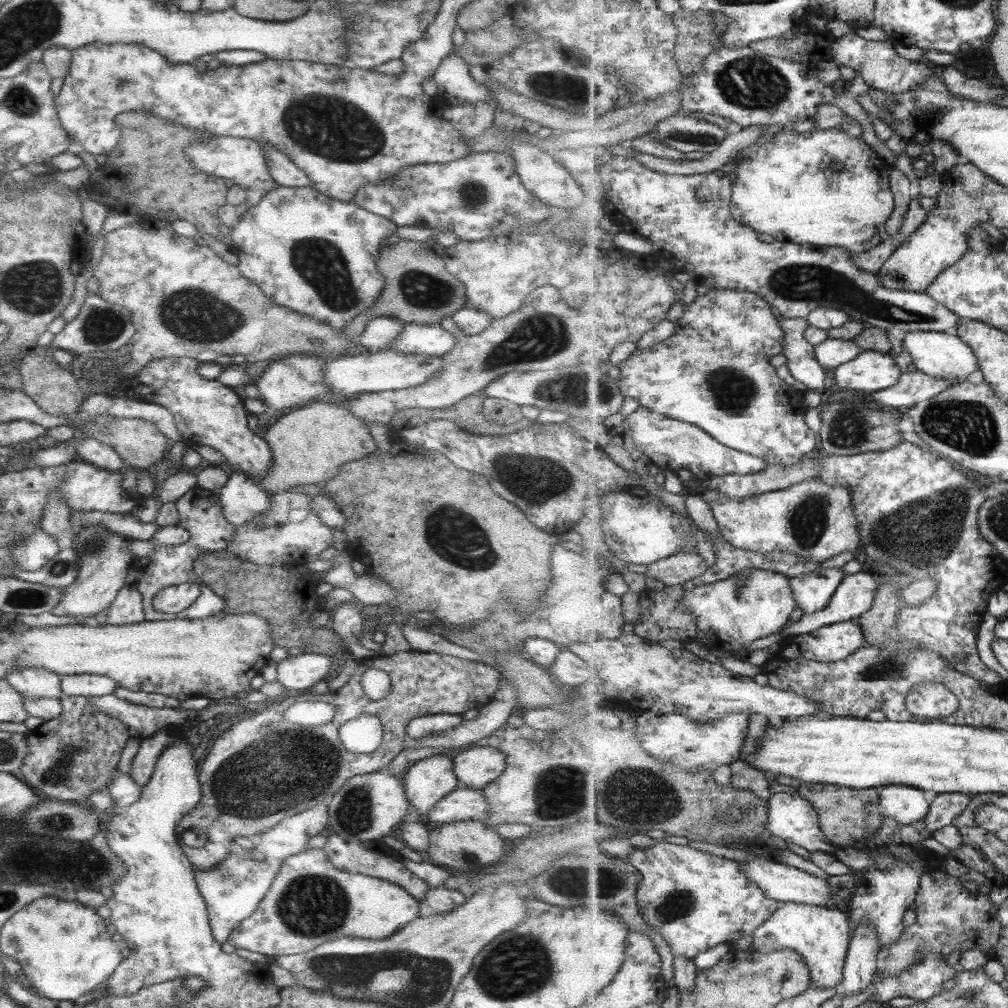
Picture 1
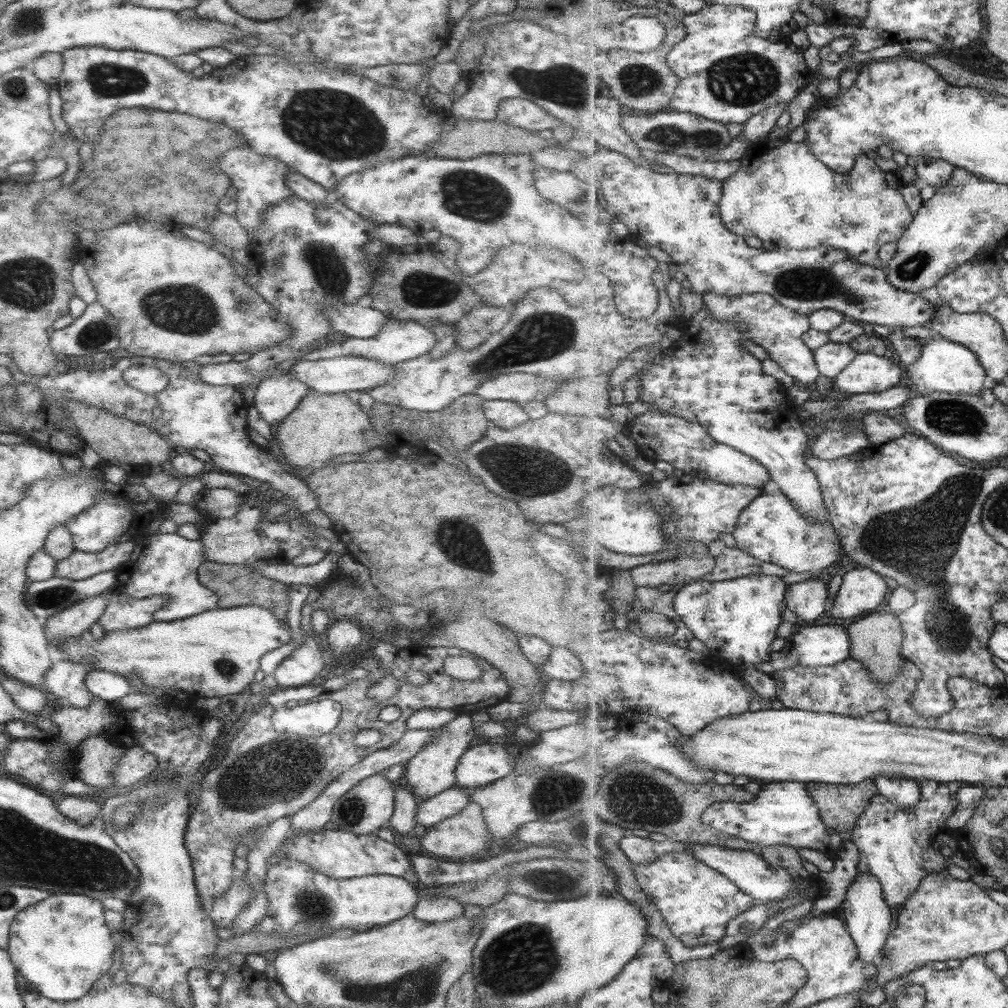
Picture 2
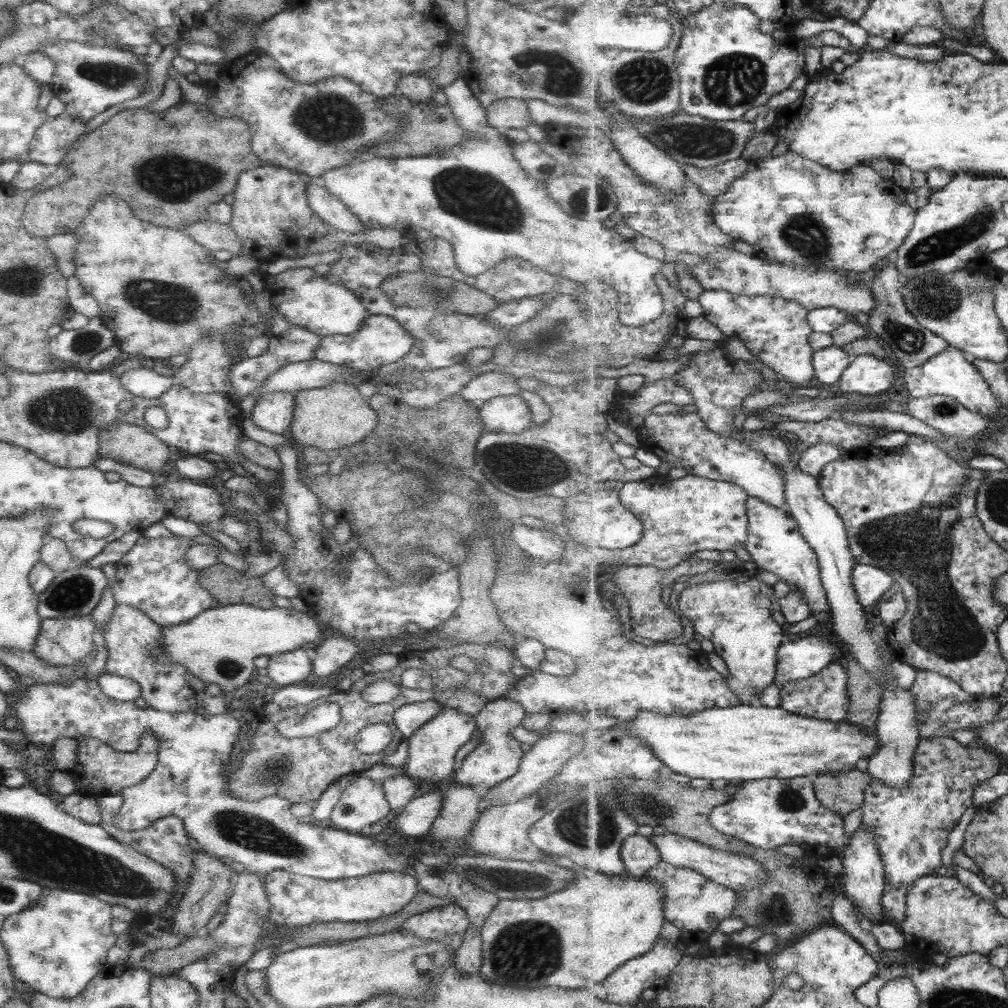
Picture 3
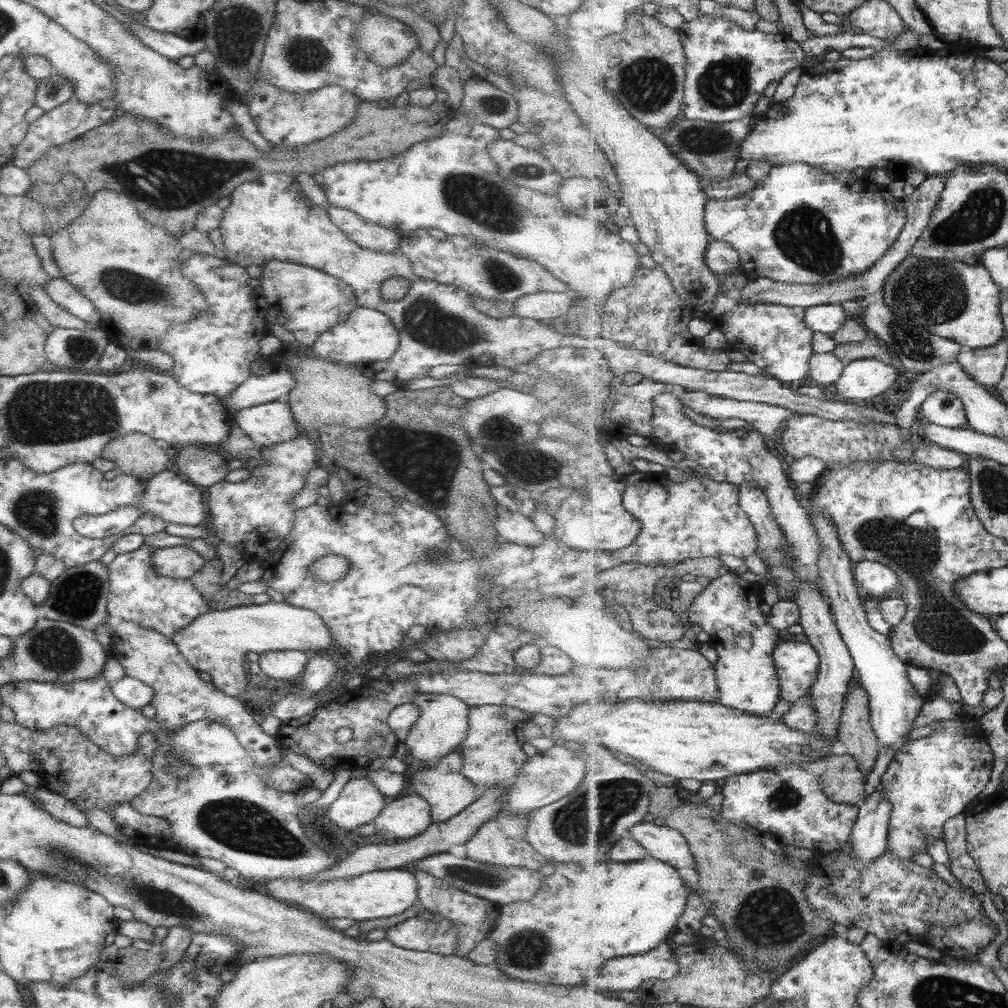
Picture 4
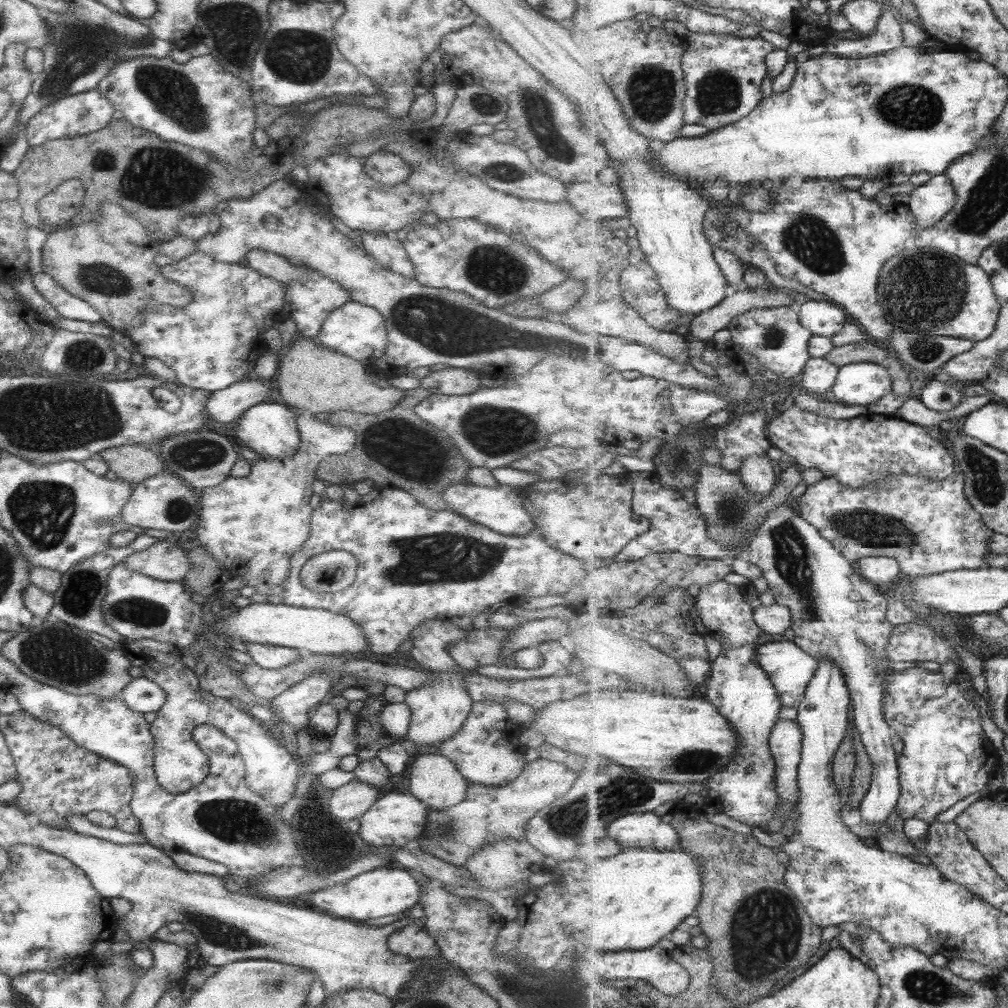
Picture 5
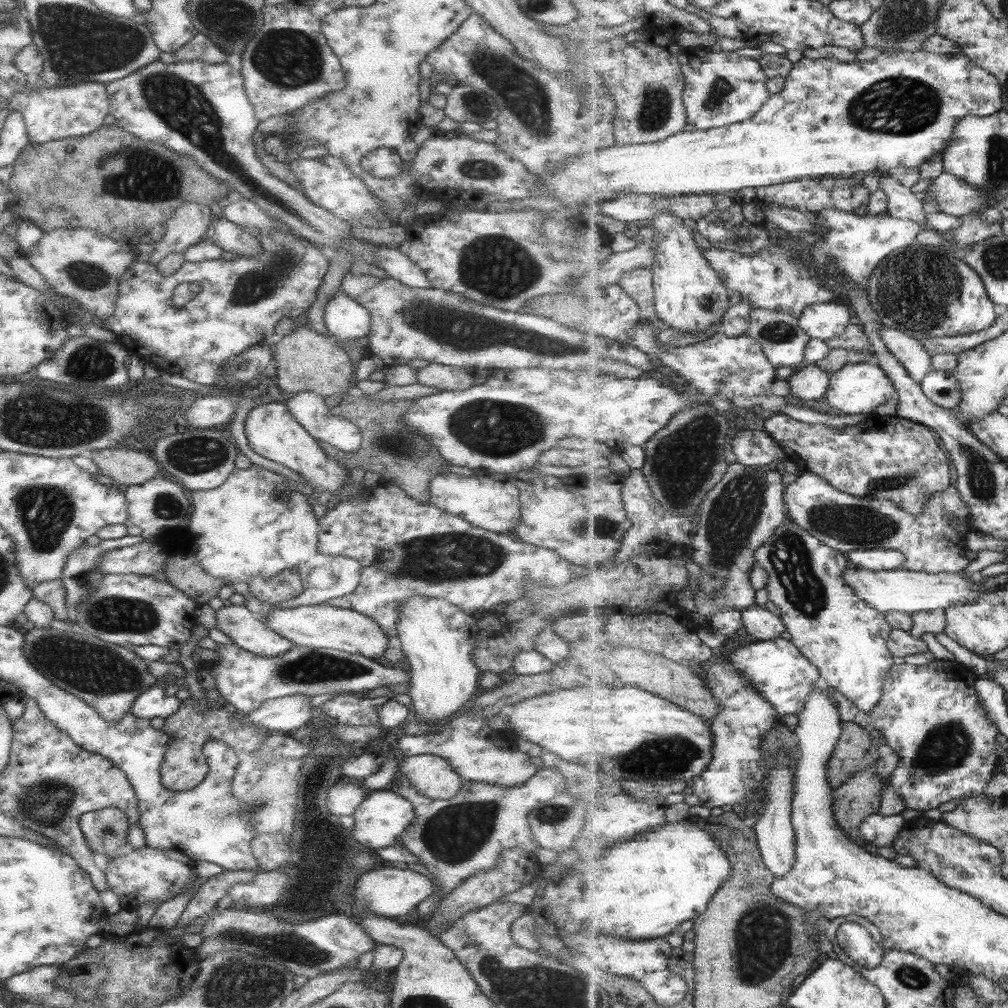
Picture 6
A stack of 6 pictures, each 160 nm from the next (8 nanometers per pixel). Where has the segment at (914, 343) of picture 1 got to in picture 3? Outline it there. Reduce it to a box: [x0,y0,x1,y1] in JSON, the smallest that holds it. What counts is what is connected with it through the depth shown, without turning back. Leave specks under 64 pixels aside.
[904,347,1001,416]

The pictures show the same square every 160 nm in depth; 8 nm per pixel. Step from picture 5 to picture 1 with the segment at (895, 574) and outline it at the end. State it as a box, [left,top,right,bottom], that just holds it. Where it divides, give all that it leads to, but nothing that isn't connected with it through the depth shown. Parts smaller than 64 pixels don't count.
[779,571,879,638]

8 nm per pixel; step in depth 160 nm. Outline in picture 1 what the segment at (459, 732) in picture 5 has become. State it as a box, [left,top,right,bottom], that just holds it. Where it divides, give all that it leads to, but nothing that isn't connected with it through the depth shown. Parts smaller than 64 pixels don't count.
[452,747,505,790]

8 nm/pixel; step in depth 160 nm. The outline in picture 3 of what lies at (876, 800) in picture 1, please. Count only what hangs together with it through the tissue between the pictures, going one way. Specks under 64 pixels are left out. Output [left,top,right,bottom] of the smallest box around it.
[814,767,873,817]

